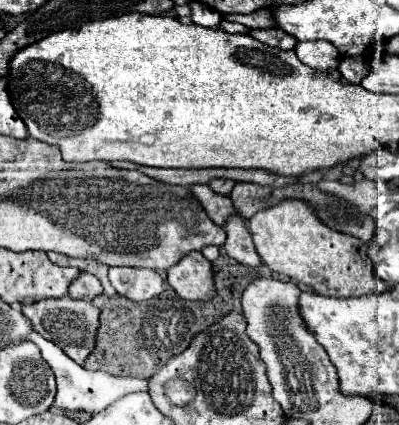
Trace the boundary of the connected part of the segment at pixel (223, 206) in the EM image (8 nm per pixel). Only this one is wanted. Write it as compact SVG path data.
M198 184L198 186L190 186L190 190L194 192L194 196L200 200L200 204L204 206L204 210L208 212L208 216L212 218L214 224L224 226L226 220L236 212L232 200L228 196L220 196L214 194L206 184Z

